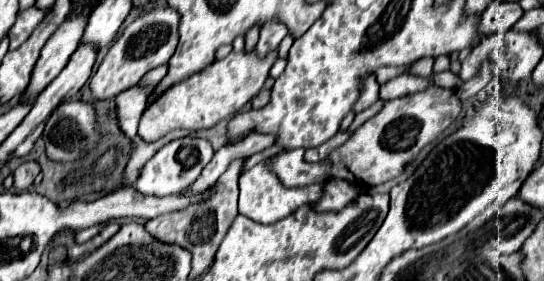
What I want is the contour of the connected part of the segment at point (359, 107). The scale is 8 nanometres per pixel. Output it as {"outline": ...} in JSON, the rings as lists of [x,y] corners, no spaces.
{"outline":[[[368,74],[368,78],[364,78],[364,82],[362,82],[362,90],[360,90],[360,98],[356,100],[356,106],[352,106],[350,114],[342,120],[342,128],[346,130],[350,126],[350,122],[354,120],[354,116],[358,112],[362,112],[364,108],[372,106],[376,100],[378,100],[378,82],[376,82],[374,74]]]}

